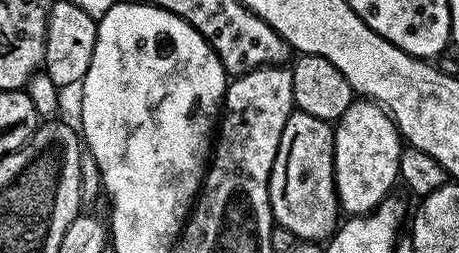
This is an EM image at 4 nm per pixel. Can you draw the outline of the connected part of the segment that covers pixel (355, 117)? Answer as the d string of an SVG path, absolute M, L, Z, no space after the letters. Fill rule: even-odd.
M356 99L340 116L334 125L334 179L336 180L336 198L340 200L340 208L345 214L359 215L368 213L378 207L384 198L393 192L392 184L398 181L399 155L402 148L400 130L396 122L382 105L377 105L371 99Z

